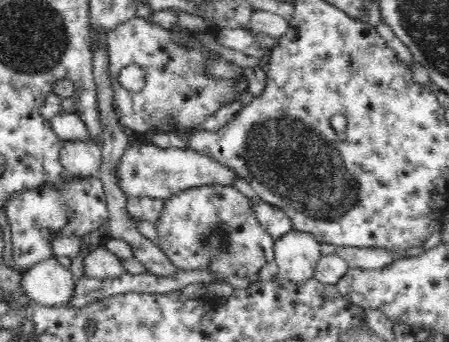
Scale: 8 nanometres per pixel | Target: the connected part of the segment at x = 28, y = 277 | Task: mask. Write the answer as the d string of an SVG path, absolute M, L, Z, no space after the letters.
M53 256L22 272L20 287L31 300L43 306L68 306L75 294L76 279Z

